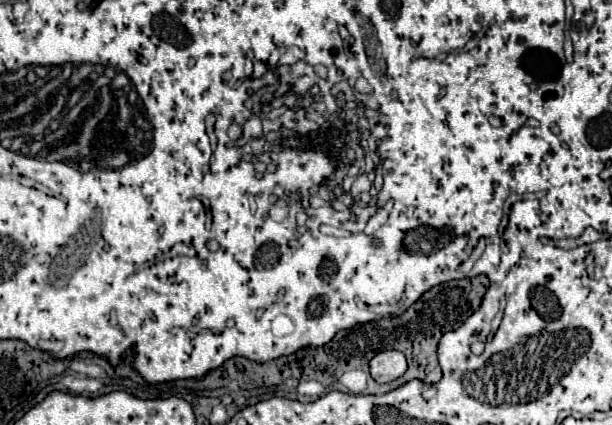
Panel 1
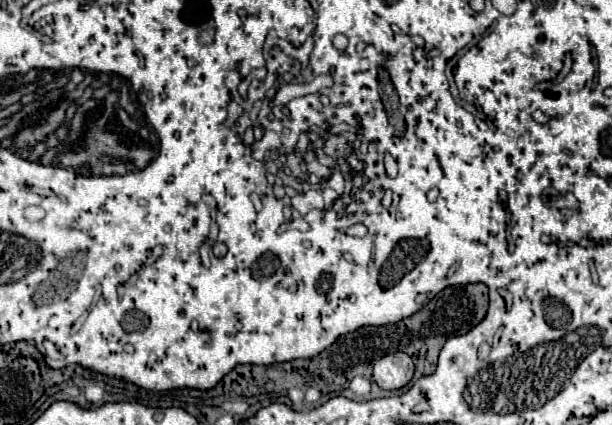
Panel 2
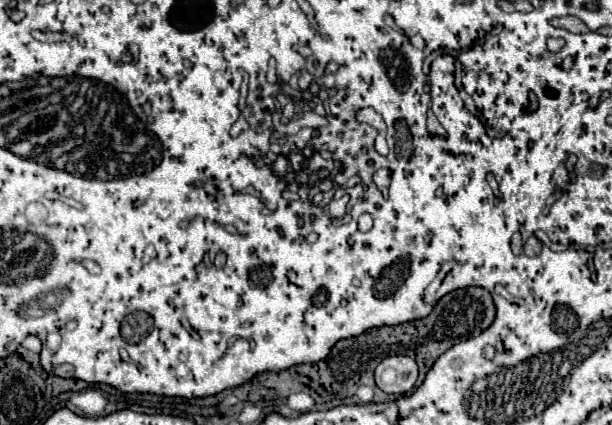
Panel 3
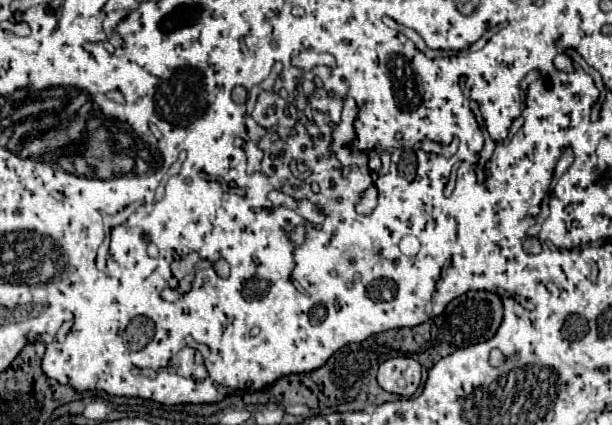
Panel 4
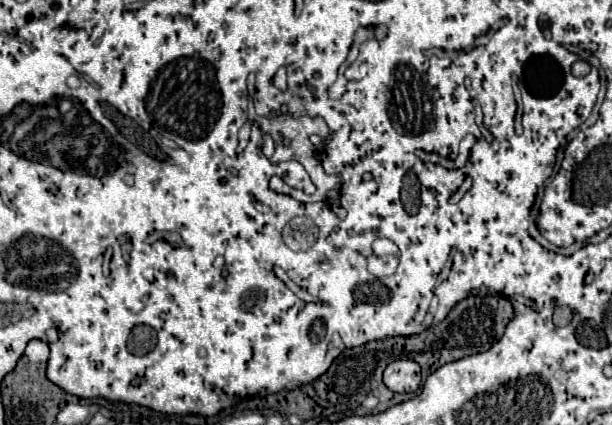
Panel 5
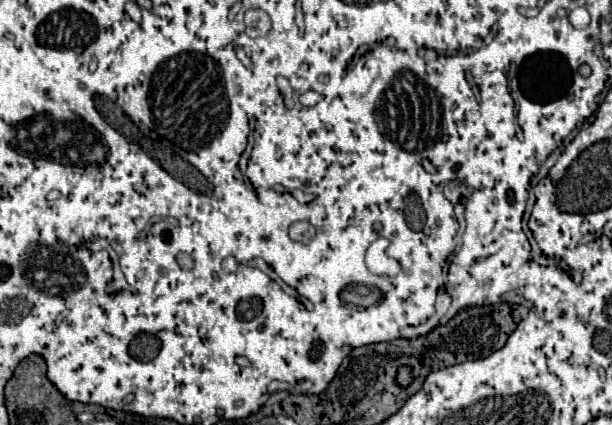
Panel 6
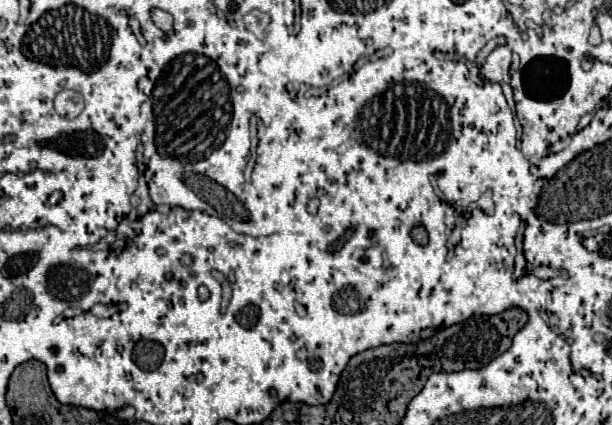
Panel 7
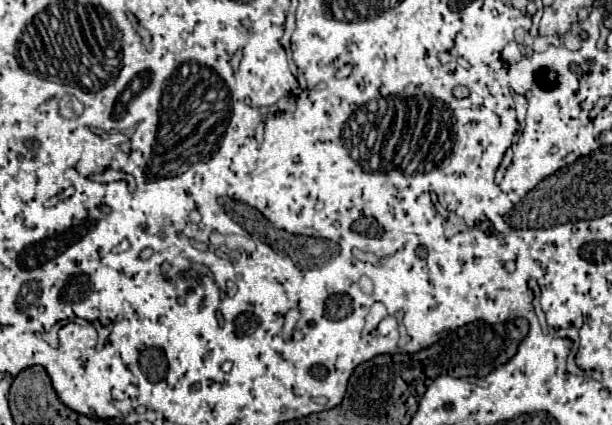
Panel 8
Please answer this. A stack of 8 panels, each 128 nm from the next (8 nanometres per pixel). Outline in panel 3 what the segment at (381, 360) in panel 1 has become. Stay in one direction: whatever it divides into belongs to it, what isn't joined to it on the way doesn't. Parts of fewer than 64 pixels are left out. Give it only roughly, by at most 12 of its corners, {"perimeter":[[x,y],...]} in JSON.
{"perimeter":[[410,356],[384,358],[374,372],[376,386],[406,394],[418,380]]}

